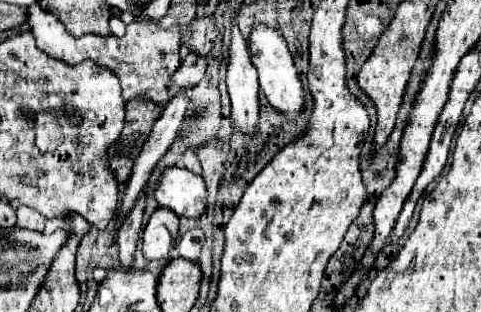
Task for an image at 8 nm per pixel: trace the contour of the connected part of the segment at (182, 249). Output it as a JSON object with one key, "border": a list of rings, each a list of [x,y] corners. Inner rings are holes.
{"border":[[[191,230],[191,232],[185,232],[177,244],[177,252],[181,258],[187,258],[187,260],[197,260],[199,254],[201,254],[201,248],[205,244],[205,234],[203,230]]]}

